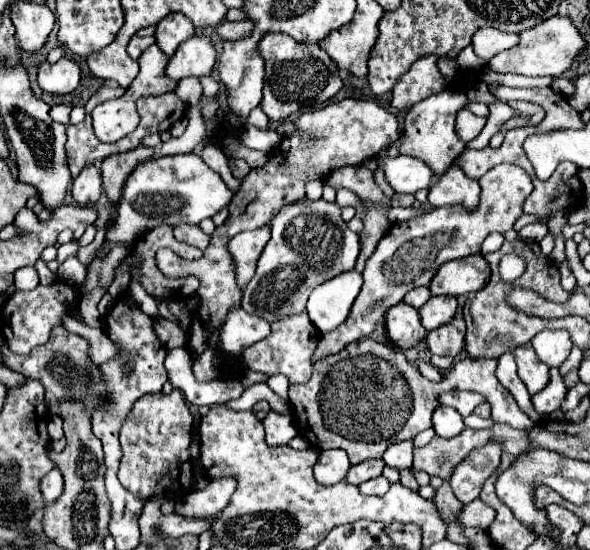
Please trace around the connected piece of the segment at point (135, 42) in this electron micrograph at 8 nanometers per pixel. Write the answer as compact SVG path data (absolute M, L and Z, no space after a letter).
M134 35L130 39L130 43L128 43L128 55L132 59L138 59L142 55L142 51L148 49L152 43L154 43L154 37L138 37L138 35Z

